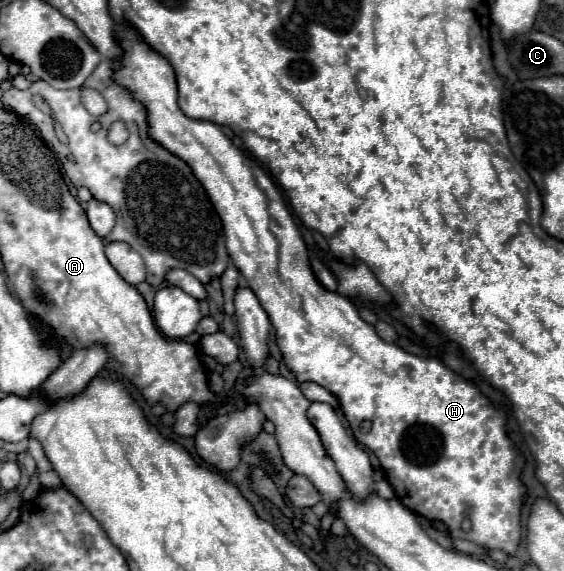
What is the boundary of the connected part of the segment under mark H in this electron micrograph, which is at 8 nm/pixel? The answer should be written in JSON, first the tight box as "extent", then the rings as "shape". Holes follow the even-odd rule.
{"extent":[113,24,527,554],"shape":[[[125,24],[115,28],[115,36],[121,44],[123,56],[117,62],[113,80],[117,80],[123,88],[129,88],[133,98],[143,104],[149,120],[149,138],[175,156],[181,156],[181,160],[193,168],[197,180],[201,180],[213,208],[217,208],[217,214],[221,216],[227,252],[241,276],[247,280],[247,286],[257,294],[261,306],[269,314],[277,332],[277,344],[291,374],[299,382],[315,382],[337,396],[355,438],[379,458],[401,504],[423,518],[445,522],[453,538],[465,538],[475,544],[485,544],[513,554],[522,539],[521,507],[527,489],[519,480],[523,458],[517,454],[507,436],[505,416],[501,416],[503,410],[491,406],[479,388],[459,378],[457,372],[441,364],[437,358],[413,356],[395,344],[383,342],[375,334],[375,328],[359,316],[359,310],[345,296],[321,288],[309,268],[309,250],[301,232],[297,230],[279,188],[267,172],[251,156],[247,156],[247,152],[233,146],[217,124],[191,120],[181,112],[177,106],[177,80],[169,60],[165,60],[159,52],[153,52],[153,48],[149,48],[141,36]],[[465,516],[471,520],[471,530],[467,532],[461,528]]]}

